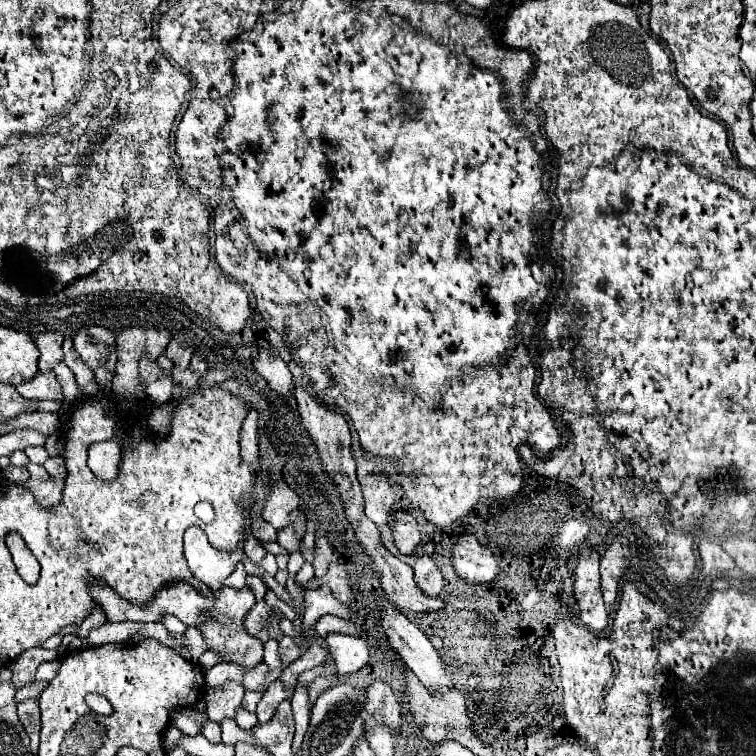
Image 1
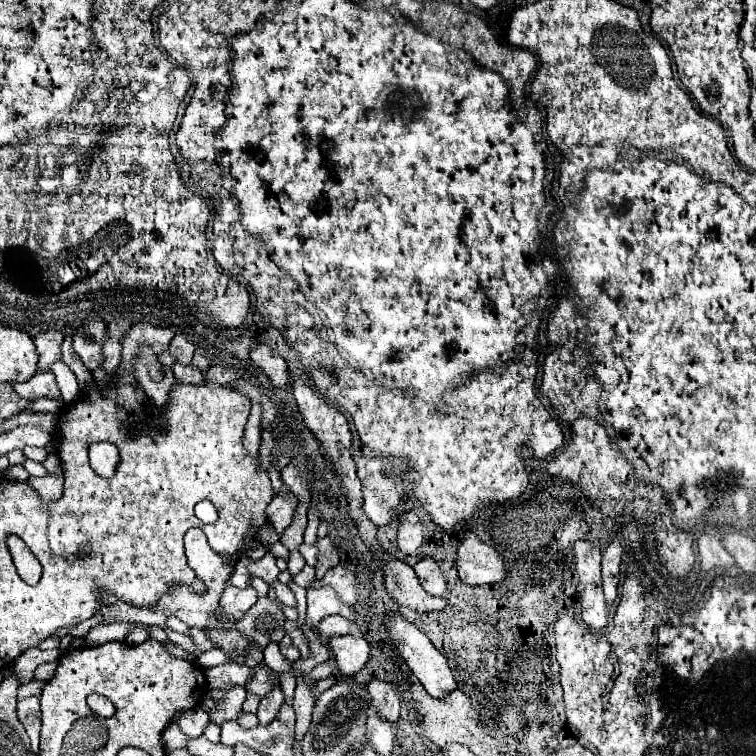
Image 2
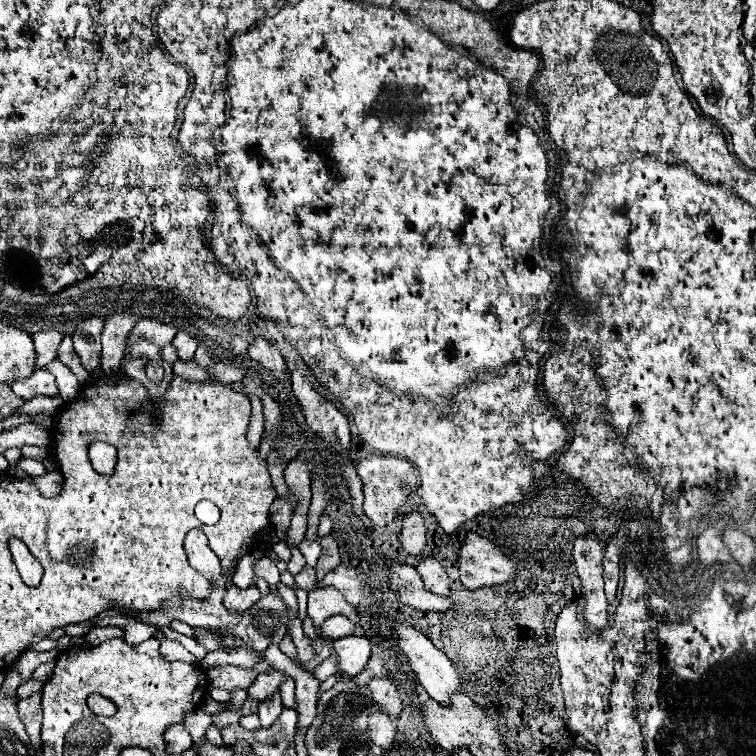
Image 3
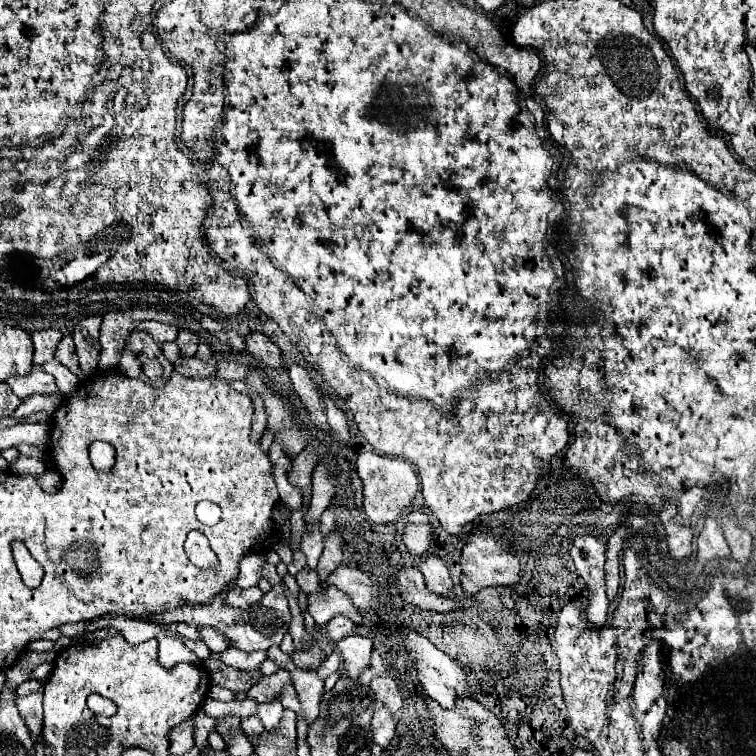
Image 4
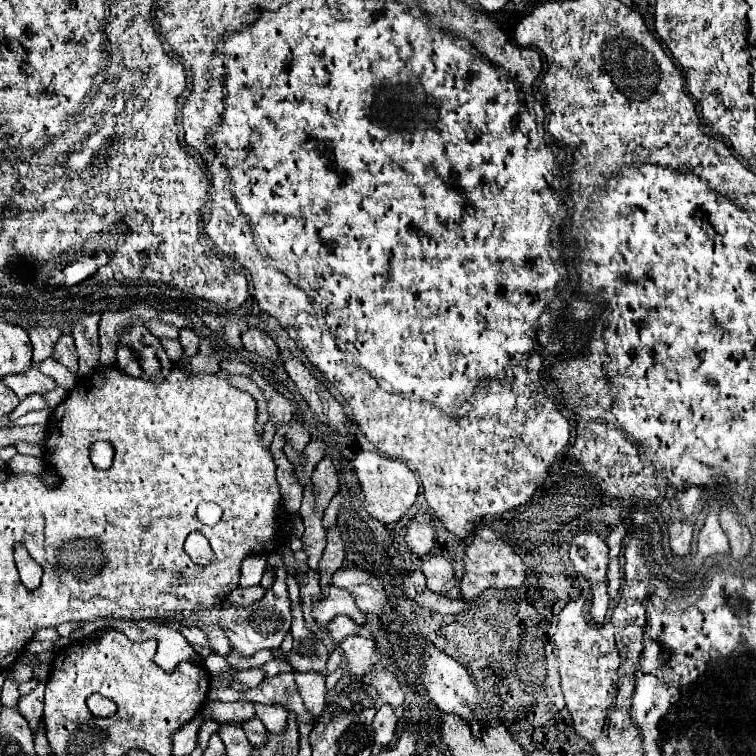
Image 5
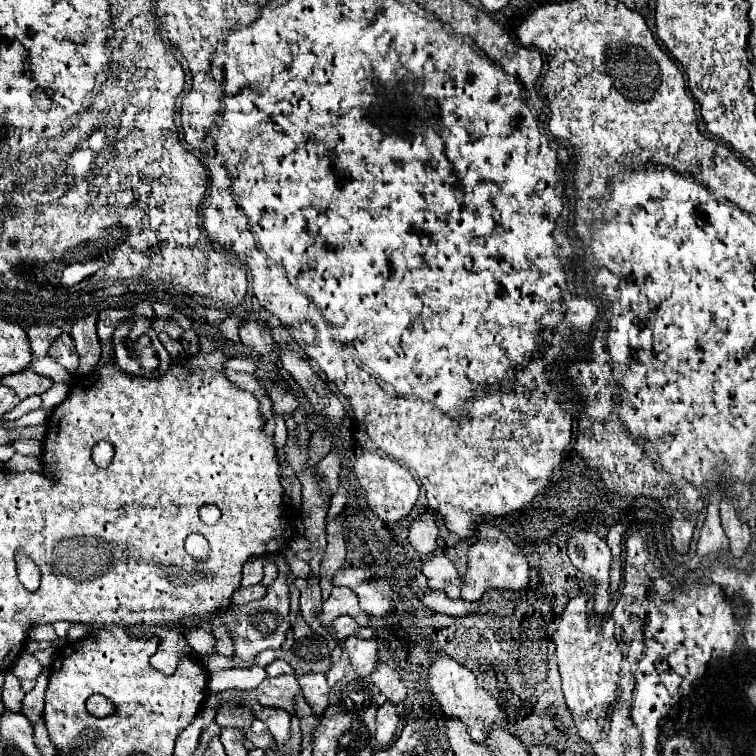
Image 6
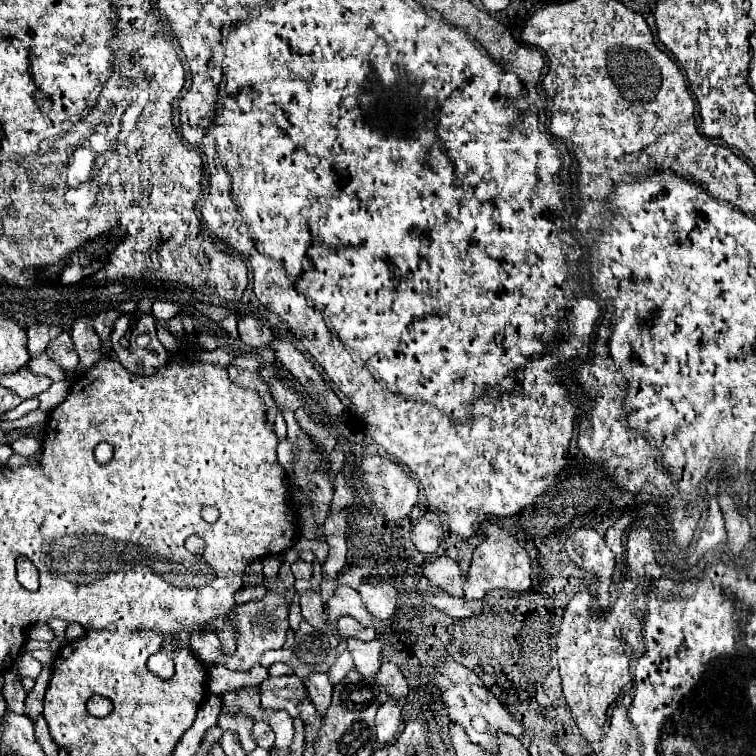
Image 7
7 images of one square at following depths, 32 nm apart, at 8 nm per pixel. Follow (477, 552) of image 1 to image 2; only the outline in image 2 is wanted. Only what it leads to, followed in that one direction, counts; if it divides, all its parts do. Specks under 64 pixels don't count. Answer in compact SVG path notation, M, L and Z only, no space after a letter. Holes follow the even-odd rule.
M466 532L462 536L456 550L456 570L460 580L468 586L494 584L508 574L500 554L490 544L480 542L474 532Z

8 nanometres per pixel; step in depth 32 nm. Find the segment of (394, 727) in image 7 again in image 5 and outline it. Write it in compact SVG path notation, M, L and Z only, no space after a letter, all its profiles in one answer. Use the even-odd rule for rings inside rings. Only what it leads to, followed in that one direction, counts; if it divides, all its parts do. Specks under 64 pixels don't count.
M382 704L378 710L376 710L376 716L374 716L374 742L380 744L380 746L390 746L392 740L394 740L394 734L396 734L396 724L398 724L398 718L394 714L394 710L388 706L388 704Z

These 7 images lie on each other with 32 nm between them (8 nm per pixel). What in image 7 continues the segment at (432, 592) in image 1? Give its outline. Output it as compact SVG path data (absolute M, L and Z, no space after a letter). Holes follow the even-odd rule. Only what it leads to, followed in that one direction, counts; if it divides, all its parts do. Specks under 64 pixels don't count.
M438 556L436 560L428 562L424 566L424 576L428 578L430 586L446 590L450 596L462 596L462 586L464 586L464 574L458 566L448 556Z

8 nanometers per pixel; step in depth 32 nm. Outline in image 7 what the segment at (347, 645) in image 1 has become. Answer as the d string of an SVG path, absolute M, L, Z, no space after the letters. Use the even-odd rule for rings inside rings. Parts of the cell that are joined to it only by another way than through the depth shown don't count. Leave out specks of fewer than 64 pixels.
M348 638L346 644L348 644L348 652L350 652L352 658L354 658L354 668L356 668L362 676L372 678L372 676L378 672L380 662L382 662L380 642L378 642L378 640L362 642L362 640L356 640L356 638Z

